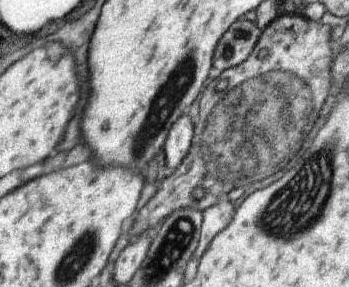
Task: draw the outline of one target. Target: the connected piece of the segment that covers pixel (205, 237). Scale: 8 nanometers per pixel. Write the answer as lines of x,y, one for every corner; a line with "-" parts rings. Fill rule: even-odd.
222,198
217,204
208,207
202,213
200,240
198,241
198,248
192,255
193,258
200,259
202,257
215,235
221,233
229,225
234,216
233,211
235,211
233,203
227,201
226,198

